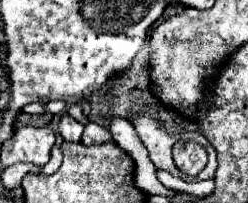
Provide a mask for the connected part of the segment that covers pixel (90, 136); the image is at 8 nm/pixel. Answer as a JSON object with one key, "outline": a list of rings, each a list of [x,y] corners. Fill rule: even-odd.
{"outline":[[[89,122],[89,124],[85,126],[85,132],[83,132],[83,138],[81,138],[81,144],[83,144],[83,146],[93,146],[93,144],[109,142],[109,140],[111,140],[111,134],[109,134],[107,128]]]}

